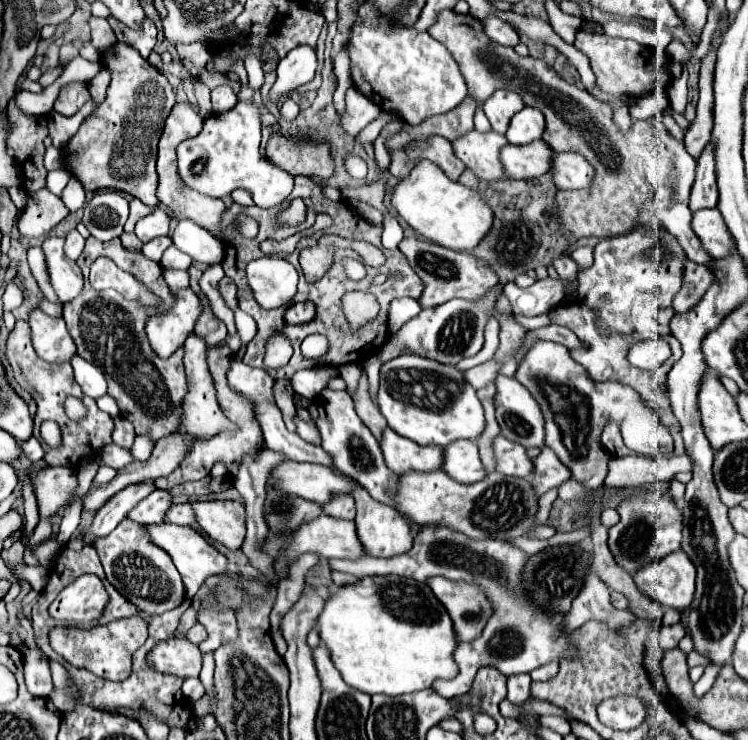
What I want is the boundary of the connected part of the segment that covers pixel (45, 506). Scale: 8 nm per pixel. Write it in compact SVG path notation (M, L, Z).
M40 468L30 472L30 484L38 500L40 518L50 518L64 508L76 490L76 474L70 468Z

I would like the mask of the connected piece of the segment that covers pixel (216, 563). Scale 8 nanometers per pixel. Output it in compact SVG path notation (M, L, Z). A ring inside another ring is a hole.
M158 524L158 526L144 526L146 532L150 534L152 542L158 544L162 550L166 550L174 562L174 566L178 568L182 580L184 580L184 586L186 586L186 596L188 598L194 598L194 594L198 592L198 588L204 584L204 580L208 576L214 576L214 574L226 574L228 570L228 558L224 554L220 554L212 544L206 542L206 538L196 532L194 528L190 526L178 526L178 524Z

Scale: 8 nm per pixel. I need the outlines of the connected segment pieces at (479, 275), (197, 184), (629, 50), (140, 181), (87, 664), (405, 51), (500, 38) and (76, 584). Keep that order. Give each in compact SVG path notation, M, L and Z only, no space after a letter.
M416 236L404 238L398 244L398 248L406 256L410 268L424 280L426 288L420 298L422 308L432 308L432 306L438 306L452 298L480 300L480 296L484 296L484 292L492 290L498 284L498 276L492 272L492 268L488 268L488 264L484 264L484 260L480 260L472 254L448 250L444 246L436 246L428 240L416 238Z
M238 102L224 116L214 114L204 122L198 136L178 146L178 170L184 184L200 194L222 198L236 188L252 192L262 208L278 206L294 186L294 178L260 154L260 112L254 102Z
M582 30L576 34L574 46L576 46L584 56L588 56L590 68L592 68L592 72L596 74L596 86L598 86L602 92L606 92L606 94L612 94L612 96L626 96L626 94L644 96L644 94L652 92L654 86L658 86L658 84L668 86L668 82L672 80L668 68L663 68L667 64L666 50L656 50L656 48L652 48L652 46L643 46L651 50L652 60L650 60L650 56L644 56L644 52L642 52L644 48L642 48L642 44L638 44L638 42L624 40L624 38L610 38L610 36L606 36L606 34L588 34L588 32L582 32Z
M116 42L102 54L104 66L110 70L110 86L106 100L86 118L78 134L64 146L62 158L66 168L84 184L84 190L114 188L140 198L144 204L158 204L156 186L156 146L176 94L166 76L152 68L136 48Z
M139 616L112 621L90 630L56 626L50 632L50 646L54 648L54 652L58 652L66 662L70 662L76 668L86 668L106 680L124 680L130 676L133 652L148 638L147 627L148 623L141 621Z
M372 4L360 6L348 38L348 50L354 86L382 110L398 112L410 124L420 124L428 116L456 108L468 94L458 64L438 40L416 28L392 28L386 18L374 12Z
M488 16L482 24L484 24L484 32L502 46L516 46L520 42L516 30L496 16Z
M86 574L76 578L60 596L52 602L50 614L68 624L90 622L100 618L104 606L108 604L108 594L98 576Z

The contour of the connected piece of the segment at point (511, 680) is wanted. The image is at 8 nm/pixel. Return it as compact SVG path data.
M530 674L508 676L508 700L516 706L522 706L530 698Z

